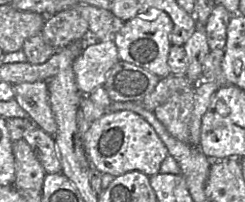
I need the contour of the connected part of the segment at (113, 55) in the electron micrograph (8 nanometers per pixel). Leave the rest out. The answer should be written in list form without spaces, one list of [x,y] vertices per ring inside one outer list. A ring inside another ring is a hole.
[[[107,40],[85,48],[72,64],[76,84],[83,95],[103,87],[111,68],[119,61],[116,44]]]

